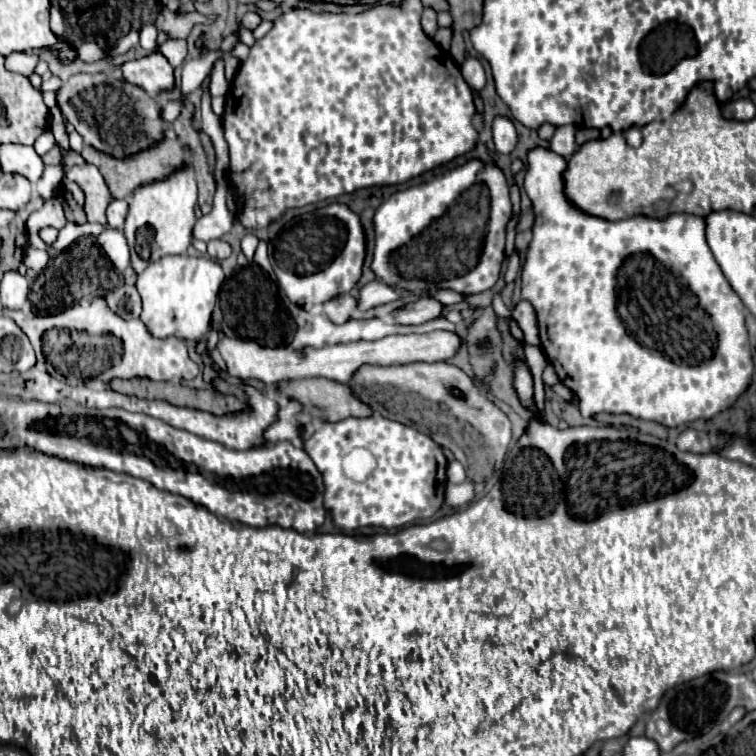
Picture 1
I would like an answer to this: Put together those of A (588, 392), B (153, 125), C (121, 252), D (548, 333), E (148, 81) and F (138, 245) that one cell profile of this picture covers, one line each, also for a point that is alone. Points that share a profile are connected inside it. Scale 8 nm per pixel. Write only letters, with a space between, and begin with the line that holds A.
A D
B
C
E
F

